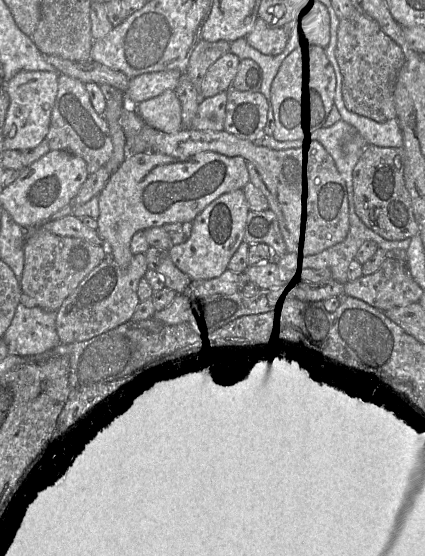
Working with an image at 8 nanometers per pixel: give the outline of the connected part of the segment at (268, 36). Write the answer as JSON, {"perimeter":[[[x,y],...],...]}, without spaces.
{"perimeter":[[[257,16],[253,30],[245,38],[261,53],[277,55],[284,50],[289,34],[282,27],[272,27]]]}

